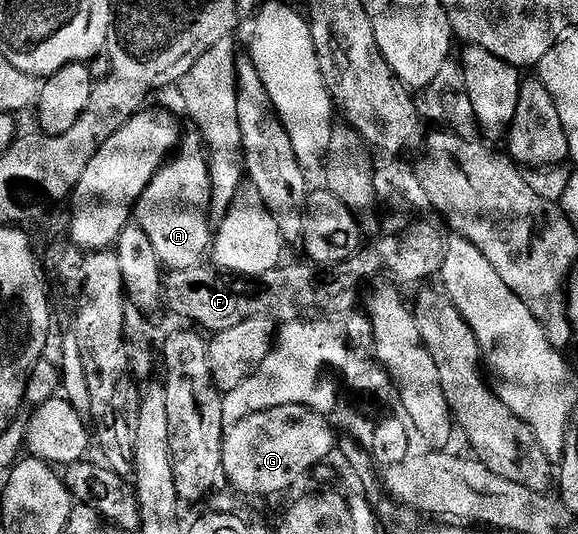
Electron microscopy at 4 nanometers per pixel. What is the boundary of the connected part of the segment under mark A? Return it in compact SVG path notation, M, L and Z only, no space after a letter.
M183 135L176 151L140 194L132 213L133 219L148 234L160 262L170 270L199 267L212 248L212 229L208 209L212 202L210 157L202 137Z

